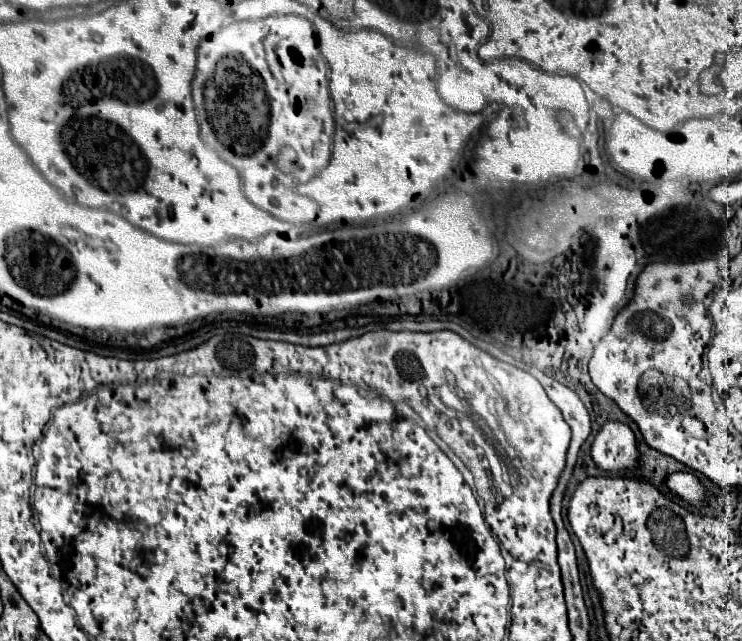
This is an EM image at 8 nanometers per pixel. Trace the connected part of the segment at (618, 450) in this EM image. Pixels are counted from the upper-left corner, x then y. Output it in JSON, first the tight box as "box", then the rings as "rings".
{"box":[591,422,639,472],"rings":[[[605,422],[591,444],[591,458],[605,472],[633,468],[639,452],[631,428],[623,422]]]}

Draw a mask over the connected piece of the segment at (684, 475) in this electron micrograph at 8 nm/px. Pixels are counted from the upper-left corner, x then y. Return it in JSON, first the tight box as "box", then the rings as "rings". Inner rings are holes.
{"box":[667,472,705,504],"rings":[[[677,472],[677,474],[671,474],[667,478],[667,486],[679,494],[685,502],[689,504],[703,504],[705,500],[705,488],[701,486],[701,482],[689,474],[689,472]]]}

